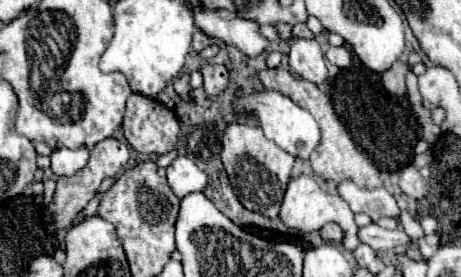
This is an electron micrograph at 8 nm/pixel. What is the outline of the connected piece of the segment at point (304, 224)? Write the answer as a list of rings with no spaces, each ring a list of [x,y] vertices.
[[[297,175],[289,181],[287,185],[287,191],[285,191],[285,199],[281,203],[281,211],[279,211],[279,217],[281,221],[291,227],[291,229],[299,229],[299,231],[305,231],[305,233],[311,233],[311,231],[319,231],[325,223],[337,223],[343,227],[345,235],[347,235],[347,249],[353,251],[361,241],[357,239],[357,231],[359,227],[355,225],[353,221],[353,213],[349,209],[349,205],[337,197],[337,195],[331,195],[327,191],[323,191],[317,181],[311,177],[311,175]]]

